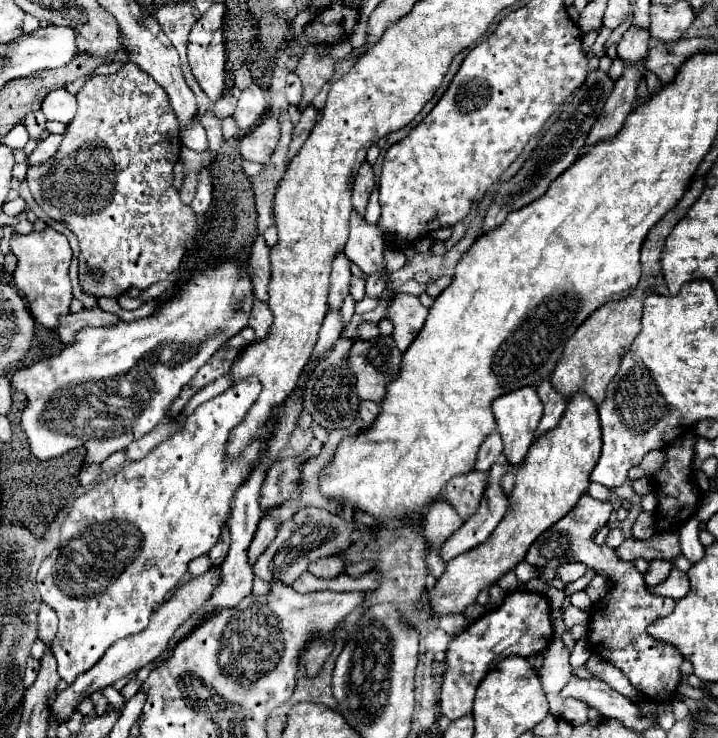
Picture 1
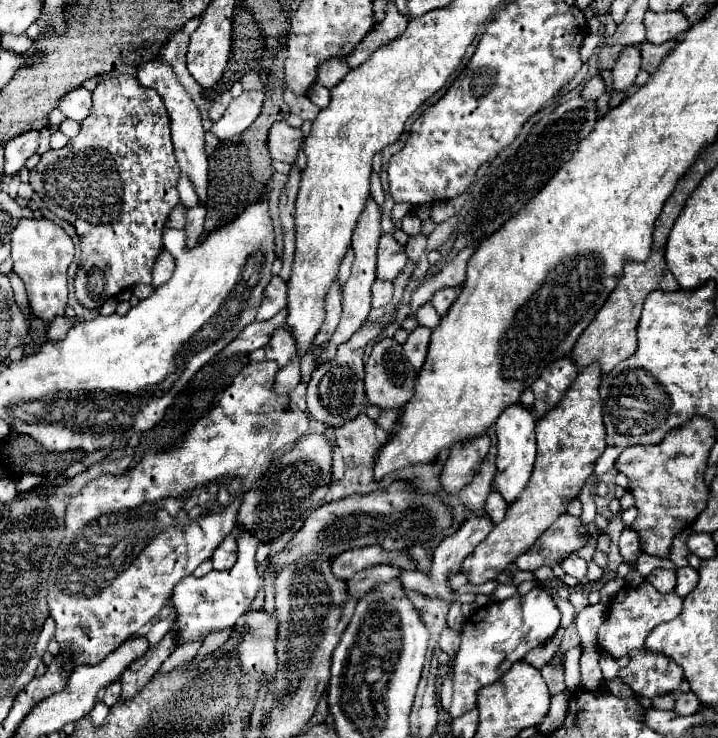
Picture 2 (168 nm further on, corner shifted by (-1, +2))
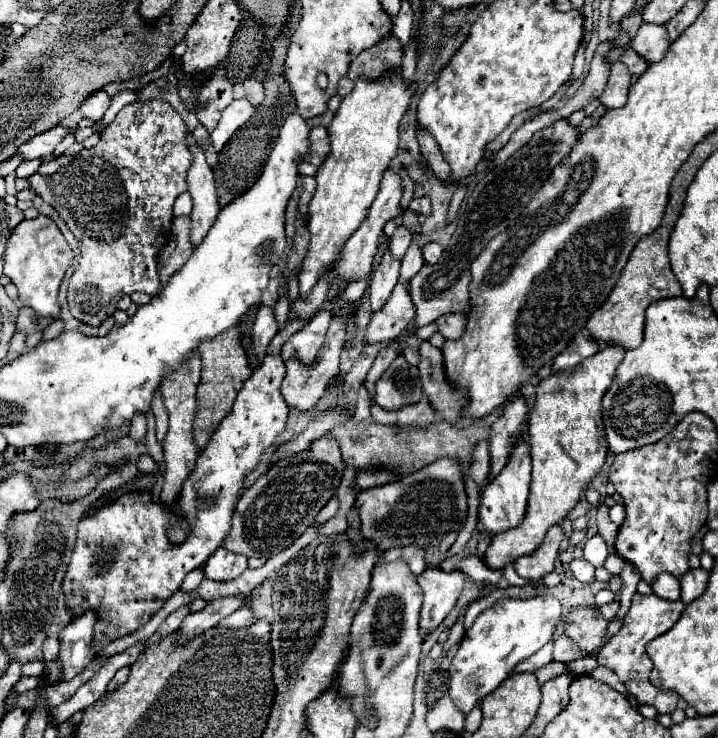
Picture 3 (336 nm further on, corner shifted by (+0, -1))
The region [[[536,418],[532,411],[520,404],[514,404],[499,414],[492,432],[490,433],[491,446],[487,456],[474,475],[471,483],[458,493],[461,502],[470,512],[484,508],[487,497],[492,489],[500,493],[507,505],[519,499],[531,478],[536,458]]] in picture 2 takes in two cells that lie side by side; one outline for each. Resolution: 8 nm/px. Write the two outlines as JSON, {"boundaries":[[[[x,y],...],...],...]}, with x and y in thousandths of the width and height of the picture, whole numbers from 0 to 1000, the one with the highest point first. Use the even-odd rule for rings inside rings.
{"boundaries":[[[[716,547],[695,561],[685,587],[692,591],[691,644],[687,663],[696,668],[706,684],[723,676],[740,648],[747,621],[747,566],[741,557],[724,547]]],[[[682,587],[684,604],[678,618],[660,644],[656,654],[638,668],[642,680],[649,684],[655,694],[674,688],[678,673],[687,663],[687,652],[691,644],[692,591]]]]}

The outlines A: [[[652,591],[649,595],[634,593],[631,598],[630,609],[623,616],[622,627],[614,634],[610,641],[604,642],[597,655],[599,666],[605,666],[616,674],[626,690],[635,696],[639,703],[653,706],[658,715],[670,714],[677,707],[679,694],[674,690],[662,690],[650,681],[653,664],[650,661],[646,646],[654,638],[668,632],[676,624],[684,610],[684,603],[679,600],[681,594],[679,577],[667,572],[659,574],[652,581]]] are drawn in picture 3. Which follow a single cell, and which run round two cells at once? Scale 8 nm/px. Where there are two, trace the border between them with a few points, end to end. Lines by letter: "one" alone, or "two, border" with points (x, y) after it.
A: two, border (653, 593), (666, 599), (678, 599)

